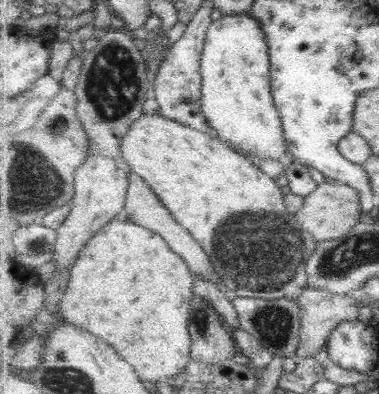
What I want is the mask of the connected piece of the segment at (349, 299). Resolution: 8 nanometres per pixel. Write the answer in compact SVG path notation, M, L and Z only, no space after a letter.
M307 287L305 292L297 299L296 303L301 309L301 332L300 345L296 346L297 352L294 354L295 361L306 359L311 355L320 353L322 347L327 345L331 331L343 321L358 319L360 315L360 305L356 303L357 293L330 293L327 289L317 289L317 287Z

